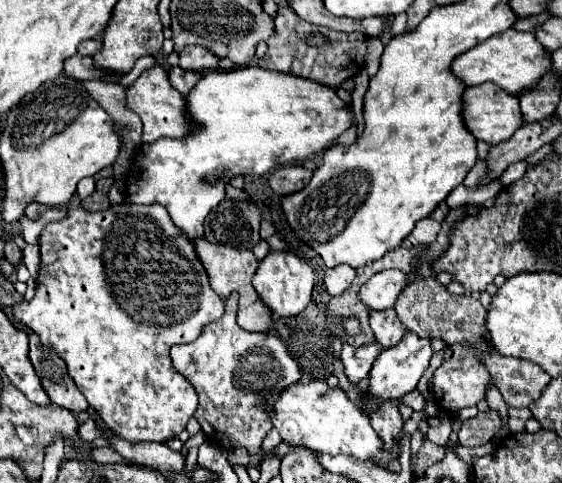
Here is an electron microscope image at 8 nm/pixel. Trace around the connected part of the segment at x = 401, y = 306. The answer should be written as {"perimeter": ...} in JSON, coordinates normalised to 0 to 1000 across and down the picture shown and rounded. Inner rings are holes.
{"perimeter":[[[772,573],[765,578],[747,578],[730,586],[708,615],[705,631],[701,631],[715,673],[726,685],[744,689],[747,698],[786,698],[790,710],[804,714],[804,710],[843,710],[847,702],[854,702],[865,681],[861,681],[861,660],[865,660],[865,644],[854,631],[851,619],[843,615],[829,615],[829,611],[801,611],[794,602],[790,590],[783,590]]]}

